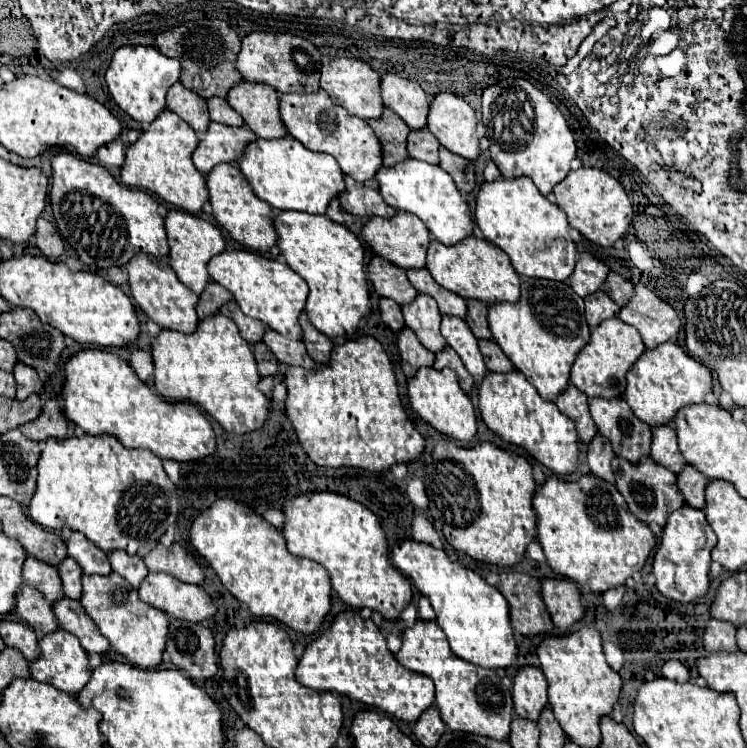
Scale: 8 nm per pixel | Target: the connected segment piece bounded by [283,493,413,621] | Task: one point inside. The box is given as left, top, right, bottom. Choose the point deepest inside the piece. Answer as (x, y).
(345, 537)

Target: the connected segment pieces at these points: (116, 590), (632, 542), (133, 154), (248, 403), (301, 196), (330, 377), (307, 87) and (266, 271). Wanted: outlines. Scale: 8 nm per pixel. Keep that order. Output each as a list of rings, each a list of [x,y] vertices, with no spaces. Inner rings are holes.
[[[83,575],[81,605],[97,623],[101,635],[105,635],[111,641],[111,647],[119,651],[129,663],[139,665],[141,669],[153,669],[163,661],[169,617],[163,611],[143,603],[139,593],[121,575]]]
[[[551,475],[545,485],[537,489],[533,501],[539,519],[539,543],[545,551],[551,569],[565,579],[589,587],[593,593],[605,593],[613,587],[625,585],[625,581],[633,577],[635,571],[643,569],[645,561],[657,545],[657,539],[651,529],[643,521],[635,519],[631,511],[627,511],[627,503],[623,495],[619,495],[617,487],[595,475],[583,475],[577,483],[565,483],[559,477]]]
[[[163,111],[151,123],[151,129],[143,131],[139,141],[127,149],[125,165],[121,169],[121,183],[149,191],[187,213],[199,213],[201,207],[209,201],[209,193],[203,173],[197,171],[197,167],[191,163],[191,151],[195,151],[197,145],[197,133],[187,127],[187,123],[175,113]]]
[[[221,313],[207,317],[205,321],[199,323],[193,335],[165,329],[161,331],[157,339],[153,339],[151,353],[153,353],[153,363],[155,363],[155,389],[161,397],[169,401],[189,401],[201,407],[229,433],[245,435],[263,427],[269,415],[269,401],[257,387],[257,383],[261,381],[261,375],[257,371],[257,363],[255,363],[249,343],[239,335],[237,325],[229,317]]]
[[[289,135],[283,139],[271,139],[271,141],[257,139],[255,143],[251,143],[245,149],[245,155],[239,159],[239,169],[251,183],[255,195],[259,199],[267,201],[277,211],[305,211],[305,213],[313,213],[313,215],[325,215],[331,201],[335,201],[345,191],[345,177],[343,177],[343,171],[337,165],[337,161],[327,153],[309,151],[307,147],[303,147],[297,139],[293,139]]]
[[[359,337],[333,349],[331,363],[317,371],[303,367],[287,367],[287,417],[295,427],[299,443],[315,465],[323,467],[357,467],[365,471],[389,471],[395,463],[413,463],[425,451],[425,439],[409,421],[397,389],[391,361],[373,337]]]
[[[255,31],[243,39],[237,67],[247,81],[271,85],[279,93],[315,93],[319,89],[321,53],[303,37],[295,37],[289,33]]]
[[[223,251],[209,261],[207,269],[213,281],[219,281],[219,285],[233,293],[245,315],[263,321],[271,331],[301,341],[303,331],[299,325],[299,315],[305,309],[309,287],[305,279],[299,277],[289,265],[267,259],[253,251]]]

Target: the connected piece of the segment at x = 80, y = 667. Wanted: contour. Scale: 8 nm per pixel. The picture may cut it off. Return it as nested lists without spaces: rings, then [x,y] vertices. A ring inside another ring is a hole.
[[[59,629],[59,631],[39,639],[39,649],[41,649],[41,657],[31,663],[31,677],[33,679],[49,683],[49,685],[57,687],[59,691],[65,691],[71,697],[75,697],[89,683],[89,679],[91,679],[89,657],[83,651],[83,647],[75,635]]]

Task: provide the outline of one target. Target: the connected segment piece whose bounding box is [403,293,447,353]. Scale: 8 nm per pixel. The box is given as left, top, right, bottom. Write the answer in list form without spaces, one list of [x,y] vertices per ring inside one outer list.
[[[417,295],[417,299],[403,307],[405,325],[413,329],[413,333],[419,337],[425,349],[439,353],[443,347],[447,347],[447,341],[443,339],[439,325],[441,325],[441,311],[429,295]]]

